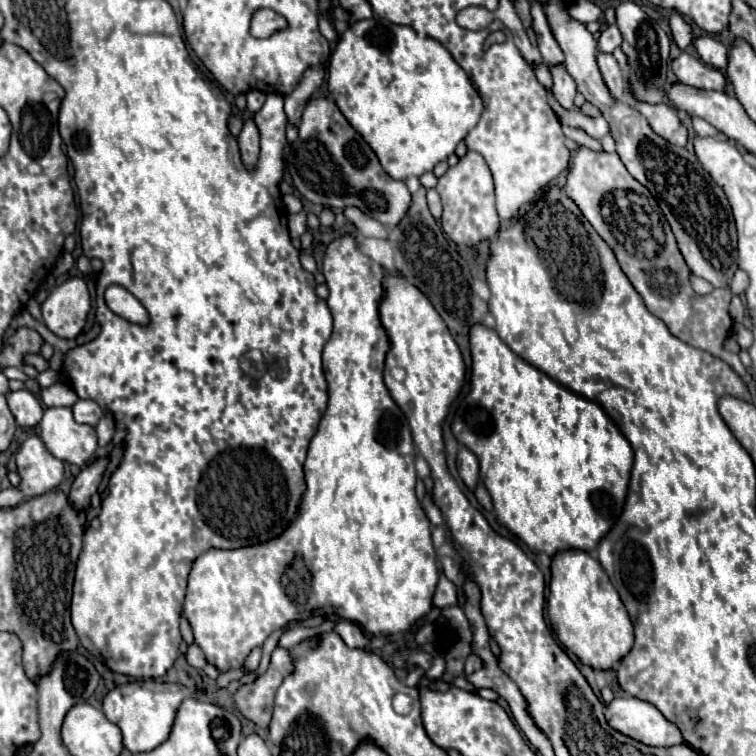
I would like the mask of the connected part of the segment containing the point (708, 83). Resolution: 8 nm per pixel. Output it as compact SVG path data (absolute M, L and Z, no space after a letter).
M682 51L672 61L672 71L682 83L688 83L692 87L700 89L714 89L714 91L726 91L726 77L720 69L714 69L706 63L702 63L698 57L692 57L690 53Z

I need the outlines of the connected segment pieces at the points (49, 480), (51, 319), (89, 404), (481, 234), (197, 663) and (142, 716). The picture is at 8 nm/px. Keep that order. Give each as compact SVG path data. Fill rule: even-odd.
M32 435L22 443L16 453L16 465L22 477L18 489L26 497L52 491L64 479L64 463L44 447L38 435Z
M72 277L58 285L42 303L44 325L64 339L74 339L88 317L90 293L84 279Z
M78 399L74 403L72 411L74 411L74 419L78 423L86 423L86 425L92 425L92 427L104 417L104 411L90 399Z
M468 151L458 165L450 167L436 185L436 191L442 199L442 229L444 233L456 243L474 247L484 239L494 239L500 231L500 217L496 213L494 205L494 181L492 173L488 171L488 165L480 153Z
M190 645L190 647L188 647L186 659L188 659L188 663L190 663L192 667L196 667L196 669L202 669L202 667L206 665L206 661L204 661L204 657L202 657L202 653L200 653L200 649L198 649L196 645Z
M136 681L118 685L112 689L104 701L104 715L110 723L118 725L122 731L122 743L130 753L144 753L156 749L164 739L168 739L172 729L172 719L176 717L176 707L184 701L184 685L176 683L156 683L156 681Z

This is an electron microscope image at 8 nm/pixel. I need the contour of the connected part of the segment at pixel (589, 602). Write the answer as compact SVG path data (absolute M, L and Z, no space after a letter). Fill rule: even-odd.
M562 551L552 557L548 619L556 639L572 651L582 665L592 669L612 669L628 655L634 643L632 623L616 589L600 563L584 551Z

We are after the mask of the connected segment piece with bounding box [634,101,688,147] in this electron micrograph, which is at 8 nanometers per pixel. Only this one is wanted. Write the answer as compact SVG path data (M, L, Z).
M638 101L634 105L634 109L640 111L648 119L648 125L654 129L654 133L664 137L672 145L686 147L688 129L678 119L678 115L676 115L676 111L672 107L668 107L668 105L650 105L650 103Z

